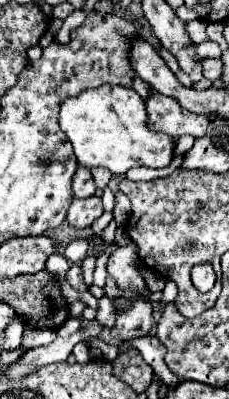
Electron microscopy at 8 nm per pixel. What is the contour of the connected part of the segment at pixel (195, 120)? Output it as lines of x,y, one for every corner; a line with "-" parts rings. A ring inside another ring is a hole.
150,89
150,95
146,99
146,111
148,111
148,129
160,131
166,135
172,135
172,139
178,139
182,135
192,135
194,139
200,139
206,135
208,129
208,117
196,115
170,95
160,95
156,89

